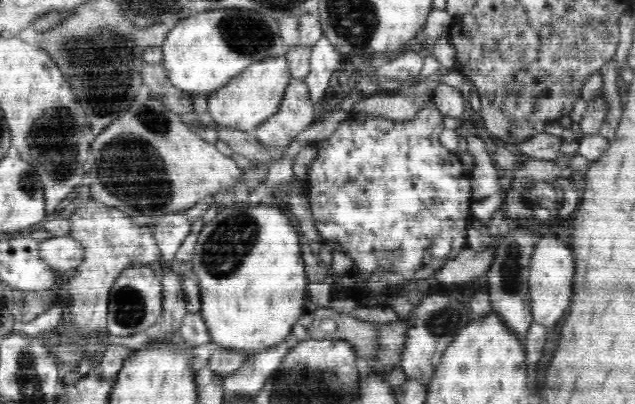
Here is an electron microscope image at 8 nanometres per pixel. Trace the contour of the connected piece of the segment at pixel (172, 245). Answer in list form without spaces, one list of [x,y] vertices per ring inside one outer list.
[[[167,213],[161,216],[155,238],[161,250],[161,261],[171,261],[176,256],[180,245],[191,233],[191,224],[187,213]]]

